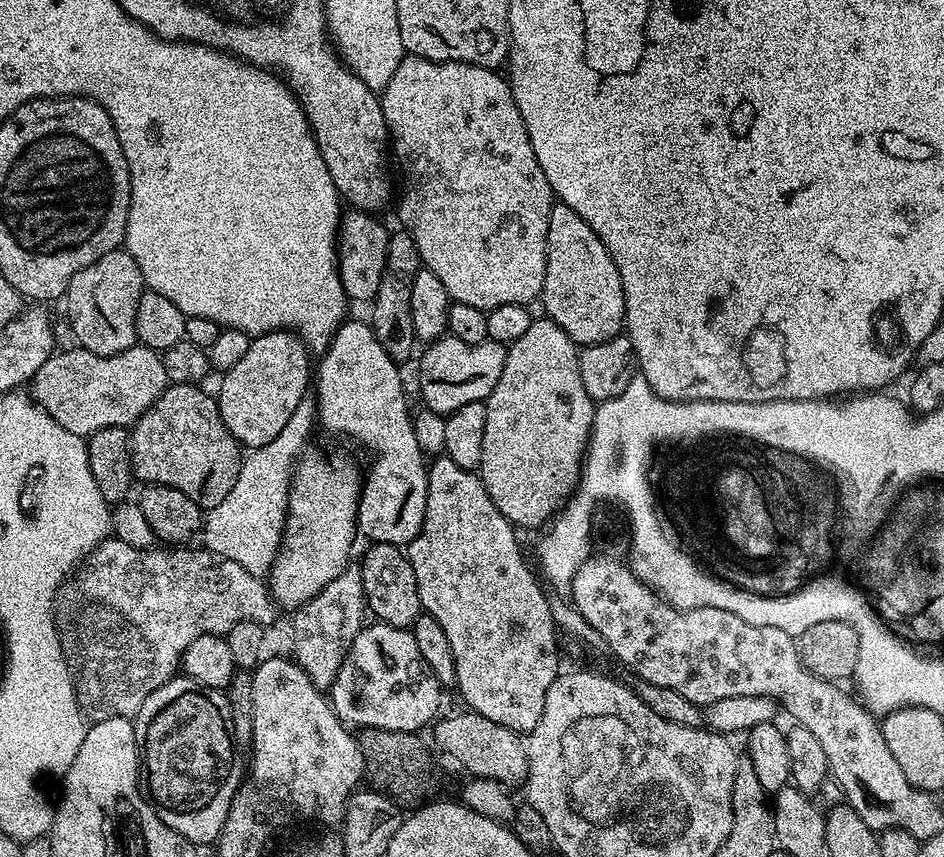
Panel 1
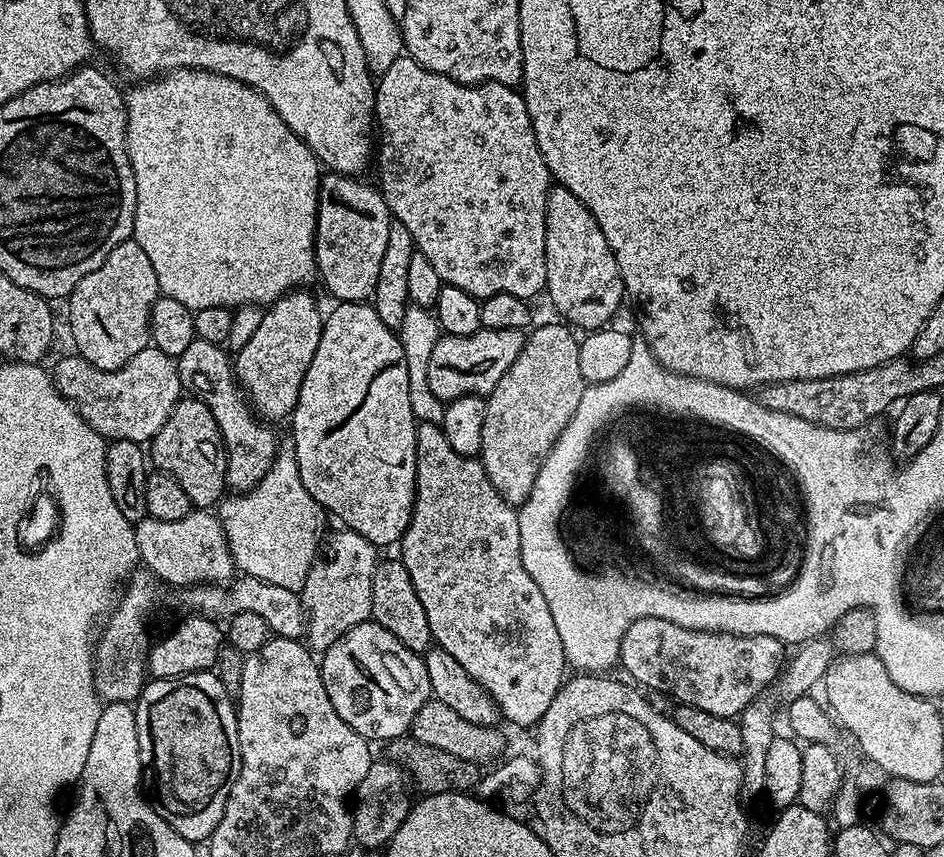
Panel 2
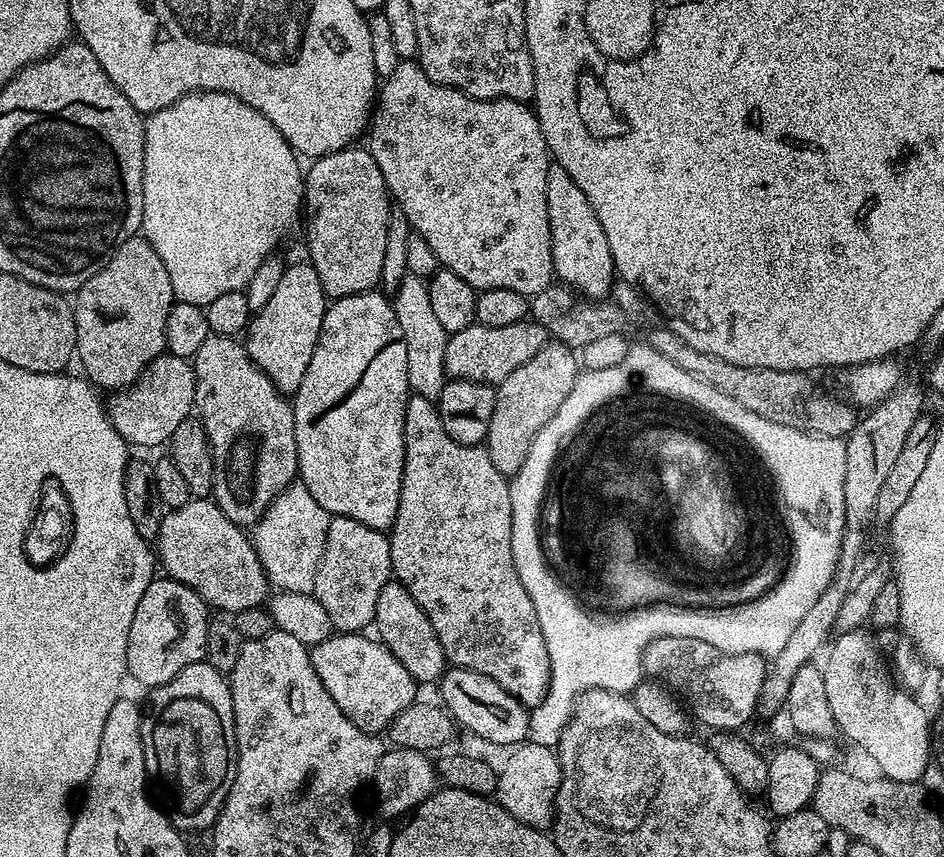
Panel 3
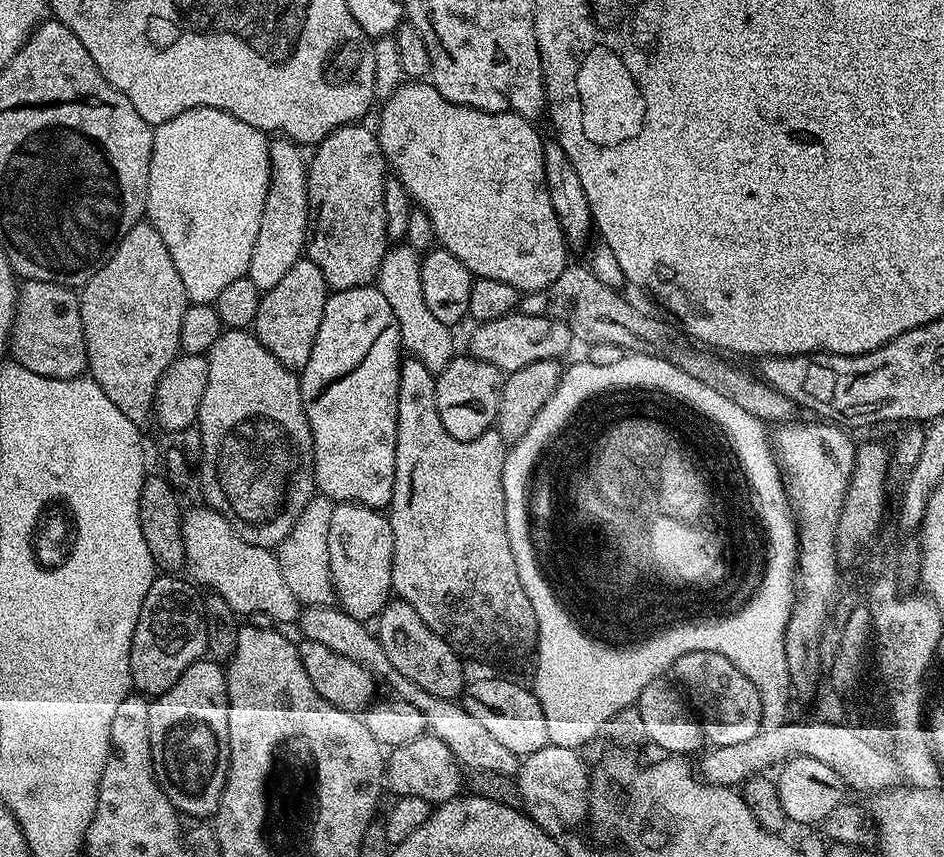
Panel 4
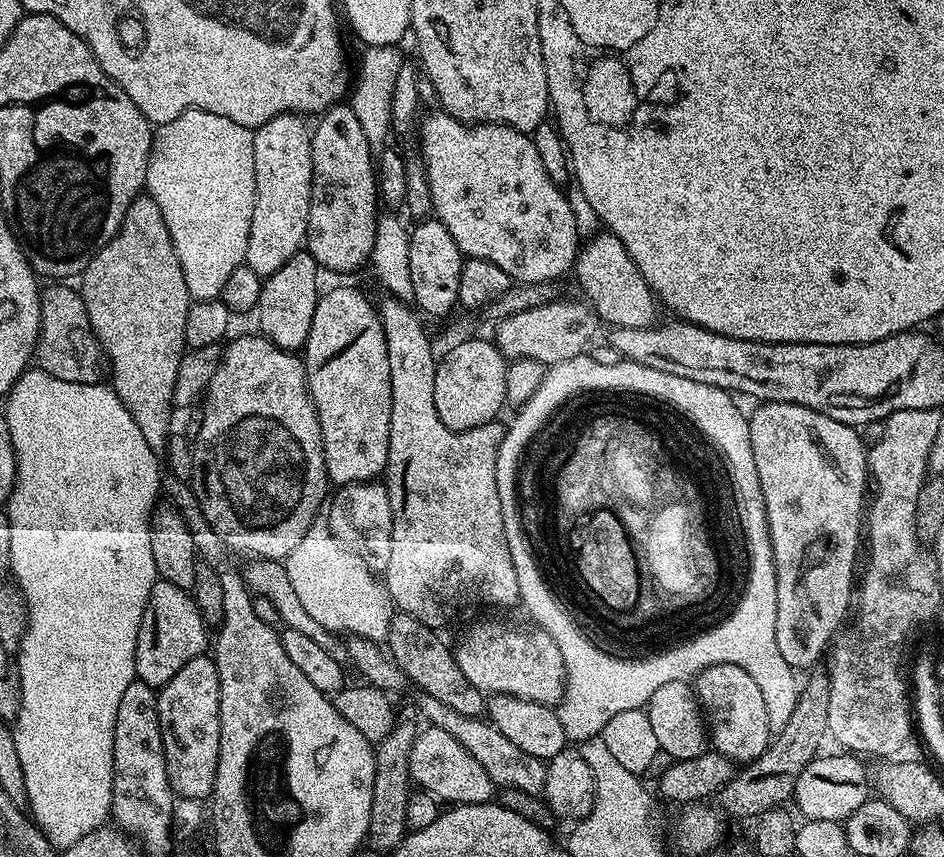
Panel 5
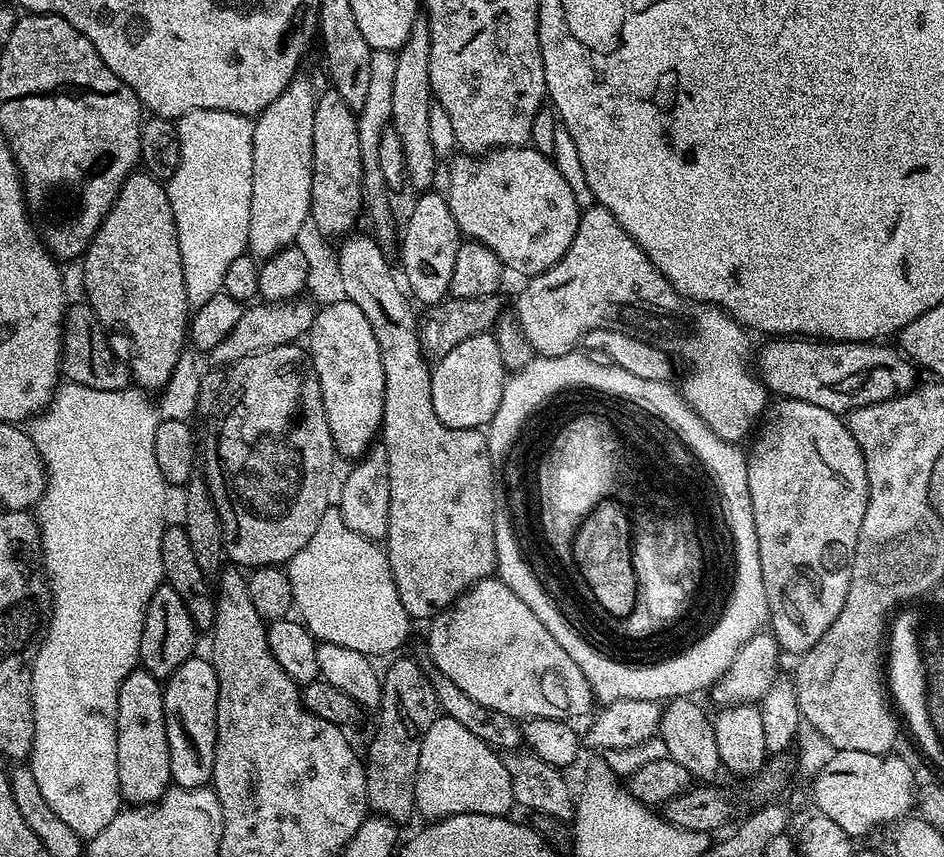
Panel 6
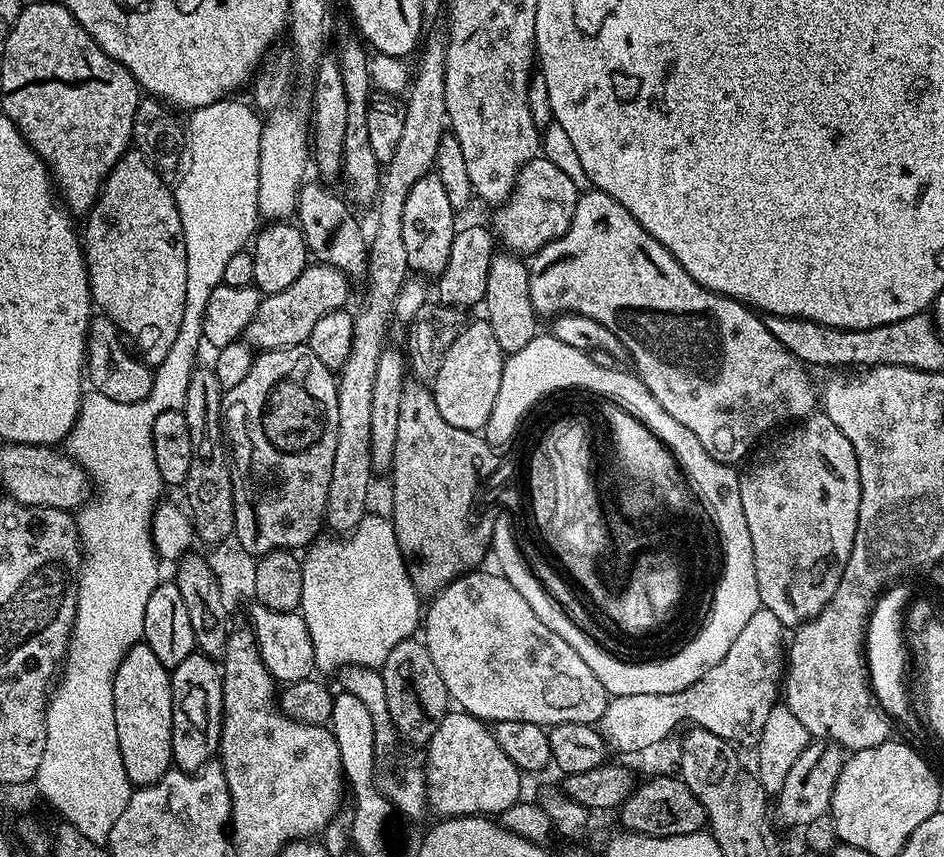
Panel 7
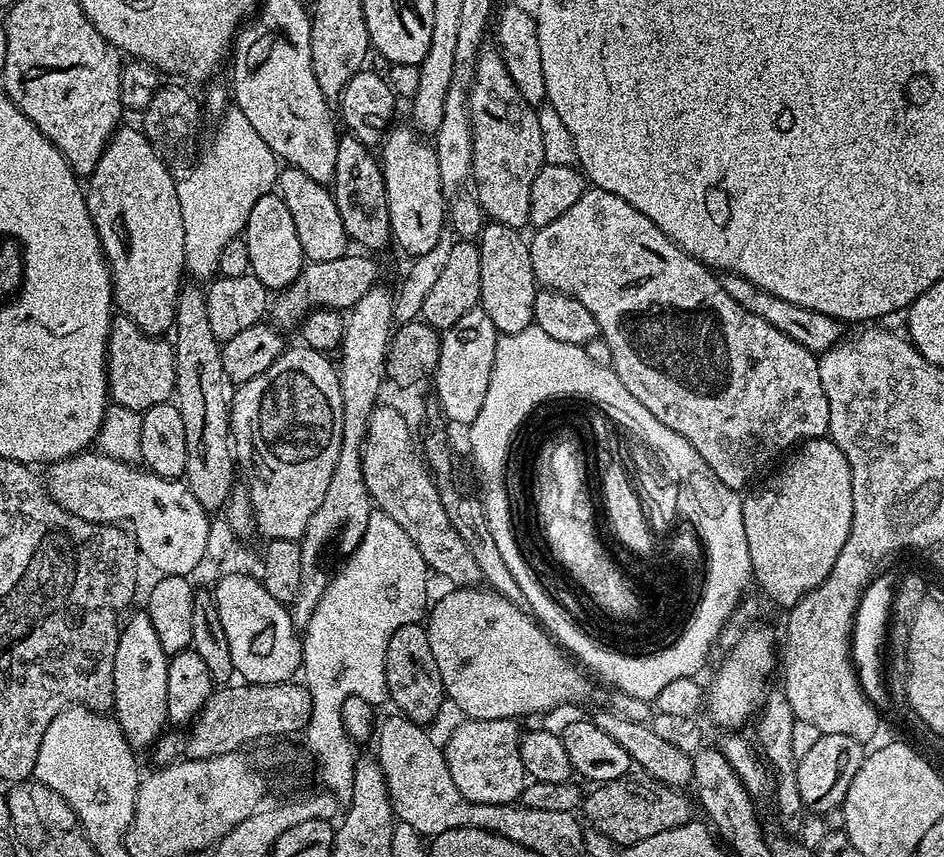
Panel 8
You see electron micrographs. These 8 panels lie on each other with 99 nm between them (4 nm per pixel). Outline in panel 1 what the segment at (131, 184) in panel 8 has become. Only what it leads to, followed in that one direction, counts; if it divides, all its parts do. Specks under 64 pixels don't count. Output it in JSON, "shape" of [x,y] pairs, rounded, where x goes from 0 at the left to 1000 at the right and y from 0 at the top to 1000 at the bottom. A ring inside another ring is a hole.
{"shape":[[[130,288],[108,296],[104,306],[95,306],[78,324],[74,324],[66,356],[72,363],[72,378],[81,391],[79,400],[105,415],[120,415],[145,400],[144,362],[146,348],[155,340],[146,306]]]}

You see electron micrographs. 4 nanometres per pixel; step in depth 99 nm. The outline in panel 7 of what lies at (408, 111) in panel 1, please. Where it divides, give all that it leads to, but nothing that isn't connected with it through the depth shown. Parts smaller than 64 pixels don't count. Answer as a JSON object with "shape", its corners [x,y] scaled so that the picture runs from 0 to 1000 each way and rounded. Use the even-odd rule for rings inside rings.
{"shape":[[[575,184],[563,187],[549,203],[547,215],[542,218],[542,224],[537,233],[524,244],[525,266],[523,265],[523,271],[529,284],[531,280],[534,284],[531,286],[543,296],[556,296],[555,294],[567,296],[574,287],[587,282],[587,278],[600,273],[600,268],[604,264],[604,254],[608,254],[608,240],[614,233],[615,228],[608,214],[604,212],[604,208],[595,198],[591,198],[590,194],[587,194],[587,189]]]}

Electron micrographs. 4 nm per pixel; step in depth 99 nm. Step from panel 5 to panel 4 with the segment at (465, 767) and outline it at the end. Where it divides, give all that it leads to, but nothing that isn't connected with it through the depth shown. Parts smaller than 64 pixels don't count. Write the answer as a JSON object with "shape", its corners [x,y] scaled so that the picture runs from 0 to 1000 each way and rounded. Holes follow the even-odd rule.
{"shape":[[[450,856],[414,874],[409,882],[409,915],[419,923],[421,930],[442,928],[459,940],[471,938],[489,924],[489,893],[477,880],[477,870],[462,859]]]}

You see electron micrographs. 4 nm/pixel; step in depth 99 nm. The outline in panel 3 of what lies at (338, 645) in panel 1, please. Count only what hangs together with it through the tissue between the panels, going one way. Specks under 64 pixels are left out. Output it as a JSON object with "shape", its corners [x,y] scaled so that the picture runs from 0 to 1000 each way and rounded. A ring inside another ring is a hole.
{"shape":[[[351,603],[345,635],[334,666],[332,694],[350,718],[352,732],[359,739],[387,736],[397,725],[400,692],[414,676],[413,628],[406,621],[371,604]]]}

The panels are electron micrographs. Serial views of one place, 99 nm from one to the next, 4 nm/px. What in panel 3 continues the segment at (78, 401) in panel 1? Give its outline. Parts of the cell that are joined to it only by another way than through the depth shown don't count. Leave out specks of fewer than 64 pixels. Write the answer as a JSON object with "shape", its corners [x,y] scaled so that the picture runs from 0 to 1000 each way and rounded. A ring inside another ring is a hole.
{"shape":[[[175,413],[163,418],[153,428],[150,436],[141,448],[124,456],[120,461],[123,463],[119,468],[117,466],[113,468],[112,480],[121,502],[125,502],[125,506],[129,506],[129,511],[138,520],[144,522],[145,518],[148,523],[165,523],[168,518],[177,519],[182,512],[184,502],[189,502],[189,497],[193,497],[193,492],[204,484],[208,470],[207,445],[203,426],[196,417]]]}

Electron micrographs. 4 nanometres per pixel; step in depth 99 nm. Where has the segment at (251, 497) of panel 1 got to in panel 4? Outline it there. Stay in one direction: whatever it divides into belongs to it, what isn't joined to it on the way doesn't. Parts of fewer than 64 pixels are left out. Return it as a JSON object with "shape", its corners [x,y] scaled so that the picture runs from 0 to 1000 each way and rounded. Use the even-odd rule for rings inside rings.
{"shape":[[[332,581],[332,582],[327,583],[326,587],[323,588],[321,593],[319,593],[318,600],[317,600],[317,602],[315,602],[311,610],[309,610],[308,616],[305,617],[304,625],[302,625],[301,629],[298,630],[296,636],[294,636],[294,650],[296,650],[296,655],[297,655],[299,671],[301,674],[303,674],[304,683],[307,684],[307,687],[309,687],[310,692],[315,695],[319,706],[322,706],[322,707],[325,707],[328,705],[351,706],[353,704],[353,700],[354,700],[352,674],[351,674],[351,663],[347,659],[347,657],[350,656],[350,646],[346,644],[346,624],[349,622],[350,600],[351,600],[351,595],[353,593],[353,589],[354,589],[353,585],[351,585],[346,581]]]}

